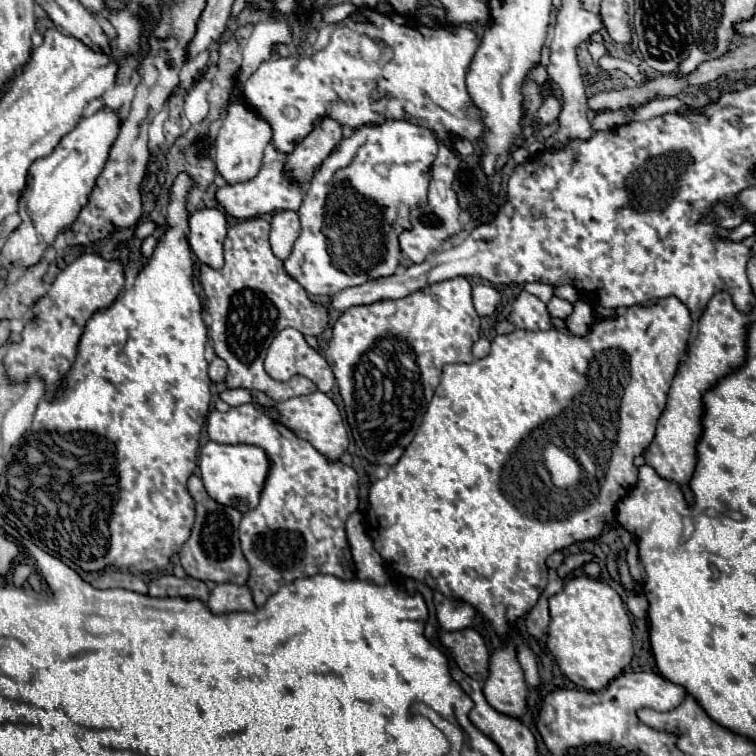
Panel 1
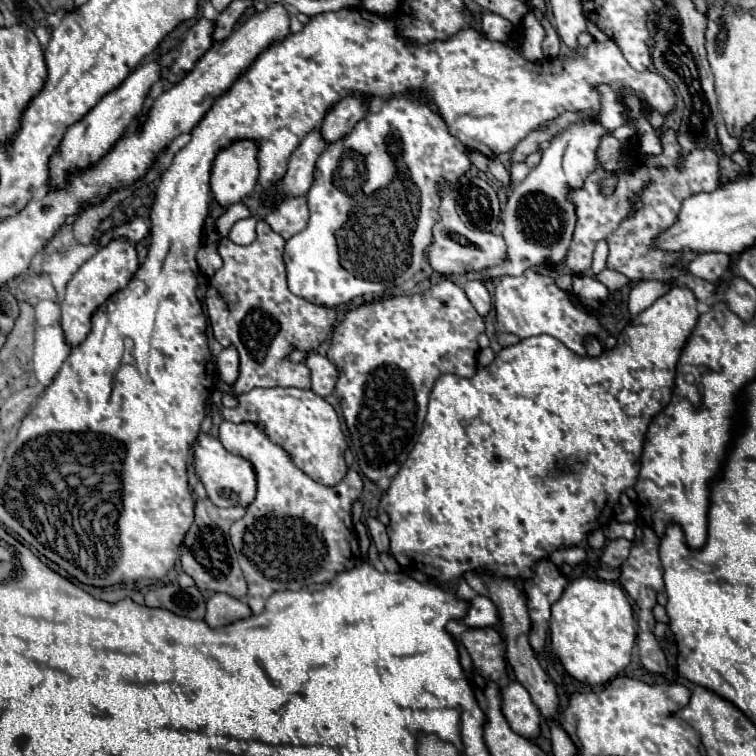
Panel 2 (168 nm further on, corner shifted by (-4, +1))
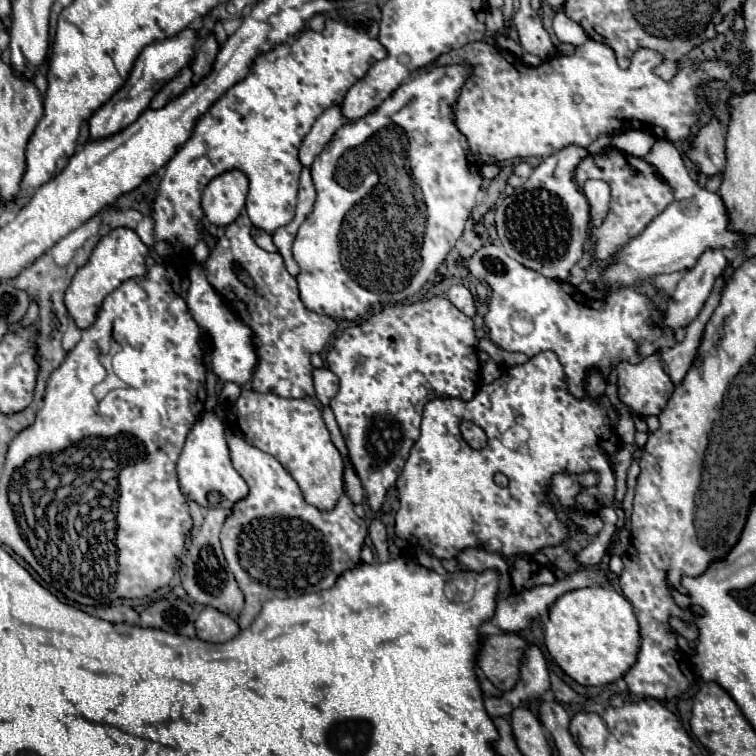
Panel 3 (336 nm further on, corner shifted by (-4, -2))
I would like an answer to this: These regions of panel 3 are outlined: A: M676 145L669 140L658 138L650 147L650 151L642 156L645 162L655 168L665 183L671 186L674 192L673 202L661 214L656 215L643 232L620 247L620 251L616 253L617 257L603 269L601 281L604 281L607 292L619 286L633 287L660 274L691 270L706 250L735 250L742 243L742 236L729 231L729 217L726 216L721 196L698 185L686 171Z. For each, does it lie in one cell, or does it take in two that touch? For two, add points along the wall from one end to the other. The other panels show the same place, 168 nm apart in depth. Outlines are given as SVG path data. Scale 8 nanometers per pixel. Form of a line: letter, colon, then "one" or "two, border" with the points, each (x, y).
A: one

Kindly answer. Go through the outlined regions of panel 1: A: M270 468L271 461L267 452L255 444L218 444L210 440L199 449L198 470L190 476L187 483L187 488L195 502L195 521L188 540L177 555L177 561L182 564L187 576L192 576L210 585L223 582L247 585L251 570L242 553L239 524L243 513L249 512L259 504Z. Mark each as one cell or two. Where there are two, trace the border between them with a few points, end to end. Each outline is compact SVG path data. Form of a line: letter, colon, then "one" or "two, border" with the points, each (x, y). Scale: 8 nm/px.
A: two, border (197, 470), (204, 489), (214, 499), (220, 503), (235, 507), (242, 513)

